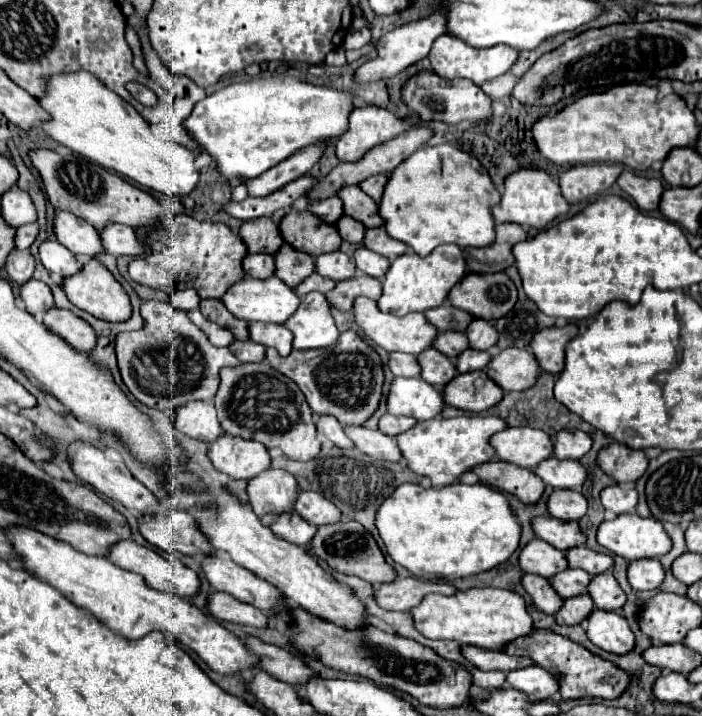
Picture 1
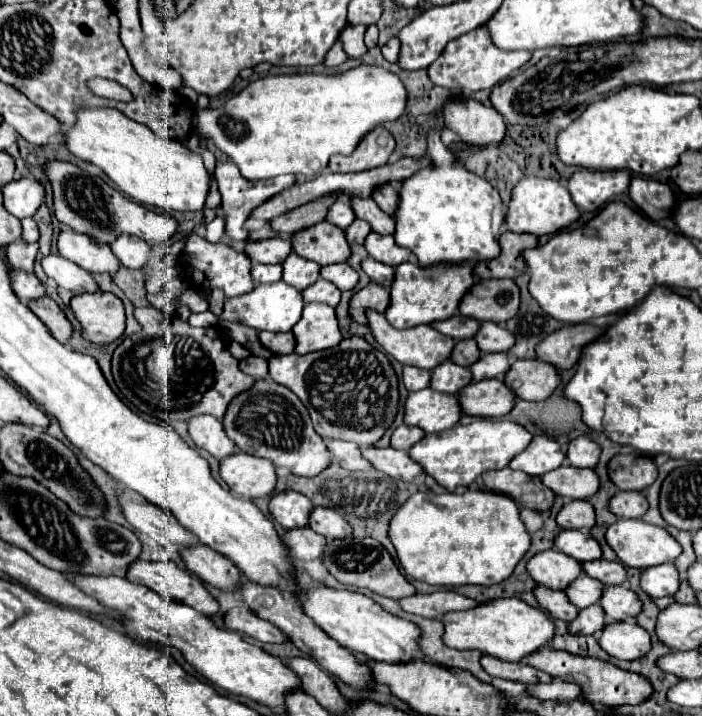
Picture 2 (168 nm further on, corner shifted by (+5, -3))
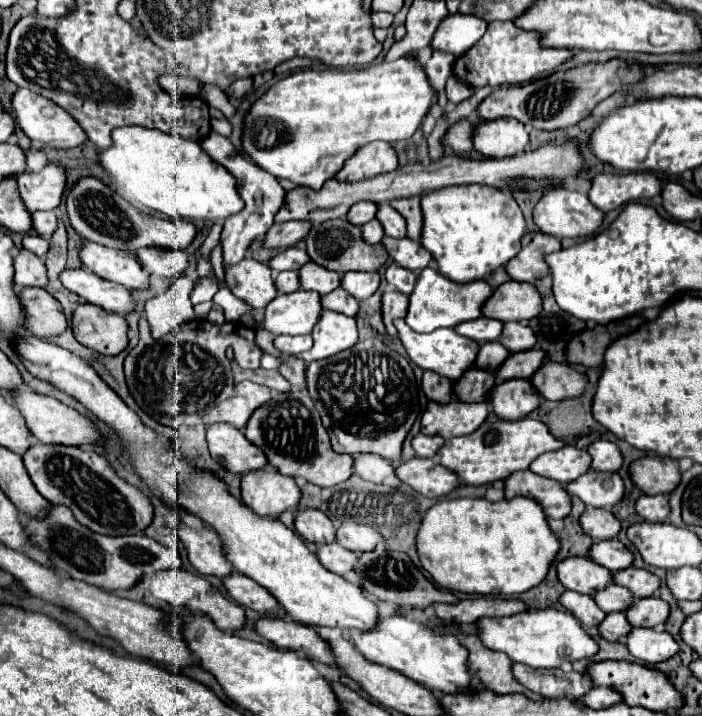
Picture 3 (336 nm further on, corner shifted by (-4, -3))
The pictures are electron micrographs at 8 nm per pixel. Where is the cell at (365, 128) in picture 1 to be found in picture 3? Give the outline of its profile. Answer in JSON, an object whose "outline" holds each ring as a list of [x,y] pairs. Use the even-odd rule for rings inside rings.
{"outline":[[[372,142],[364,148],[360,148],[336,174],[336,180],[340,182],[360,182],[374,178],[378,174],[386,174],[396,170],[398,158],[390,144],[386,142]]]}

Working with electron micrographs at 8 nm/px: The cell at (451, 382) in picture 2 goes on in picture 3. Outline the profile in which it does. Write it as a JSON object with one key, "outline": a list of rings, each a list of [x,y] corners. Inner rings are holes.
{"outline":[[[470,368],[462,380],[456,382],[454,394],[462,402],[484,402],[494,388],[494,374],[480,368]]]}

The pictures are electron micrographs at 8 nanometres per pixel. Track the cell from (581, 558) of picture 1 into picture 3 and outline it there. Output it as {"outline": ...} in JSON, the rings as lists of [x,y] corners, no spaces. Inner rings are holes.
{"outline":[[[626,568],[616,572],[614,582],[634,592],[636,598],[650,598],[650,596],[656,596],[656,592],[660,590],[660,578],[640,568]]]}

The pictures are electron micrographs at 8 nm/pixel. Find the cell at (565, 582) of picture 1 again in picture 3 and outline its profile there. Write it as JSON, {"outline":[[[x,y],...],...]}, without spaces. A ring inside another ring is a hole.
{"outline":[[[610,584],[608,588],[596,592],[594,596],[596,604],[600,608],[604,608],[604,612],[624,612],[634,604],[634,596],[628,588],[618,586],[618,584]]]}

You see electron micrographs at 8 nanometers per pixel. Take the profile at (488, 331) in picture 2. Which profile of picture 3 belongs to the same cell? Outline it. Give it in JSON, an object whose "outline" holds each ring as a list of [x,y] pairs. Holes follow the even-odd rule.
{"outline":[[[506,322],[498,342],[504,344],[510,352],[524,352],[536,346],[536,334],[532,328],[528,328],[526,322]]]}

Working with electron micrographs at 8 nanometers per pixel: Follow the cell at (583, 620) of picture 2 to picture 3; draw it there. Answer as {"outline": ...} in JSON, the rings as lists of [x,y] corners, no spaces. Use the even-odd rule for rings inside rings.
{"outline":[[[612,612],[606,616],[606,620],[598,626],[600,634],[610,640],[610,642],[620,642],[622,638],[628,636],[628,632],[632,630],[632,626],[628,624],[628,618],[624,616],[624,612]]]}

